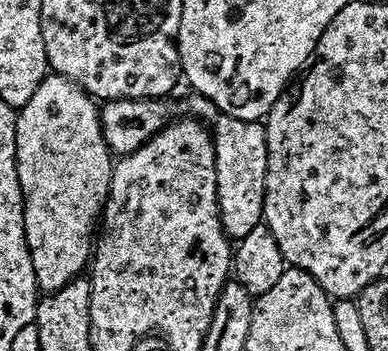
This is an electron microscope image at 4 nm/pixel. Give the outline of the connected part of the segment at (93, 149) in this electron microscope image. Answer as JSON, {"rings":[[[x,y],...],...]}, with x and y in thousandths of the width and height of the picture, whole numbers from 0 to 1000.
{"rings":[[[119,217],[77,288],[41,322],[41,484],[62,558],[62,667],[93,809],[116,838],[165,821],[175,803],[204,792],[214,761],[219,769],[229,752],[242,718],[242,655],[278,567],[291,467],[291,439],[265,396],[250,291],[175,222]]]}

